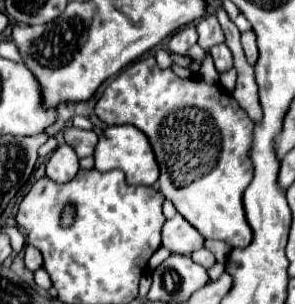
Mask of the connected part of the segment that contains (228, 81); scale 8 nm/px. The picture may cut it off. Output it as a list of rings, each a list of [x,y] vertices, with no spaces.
[[[234,67],[225,73],[219,74],[219,82],[221,87],[223,87],[226,91],[229,91],[229,93],[234,90],[236,80],[237,72]]]

